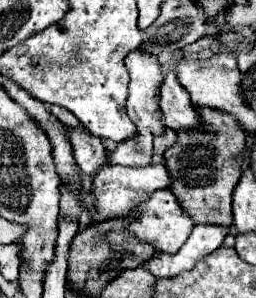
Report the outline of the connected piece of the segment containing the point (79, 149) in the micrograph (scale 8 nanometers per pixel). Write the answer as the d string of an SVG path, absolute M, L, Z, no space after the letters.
M71 127L67 129L67 133L71 135L75 163L85 175L93 177L103 165L107 165L107 149L99 137Z

